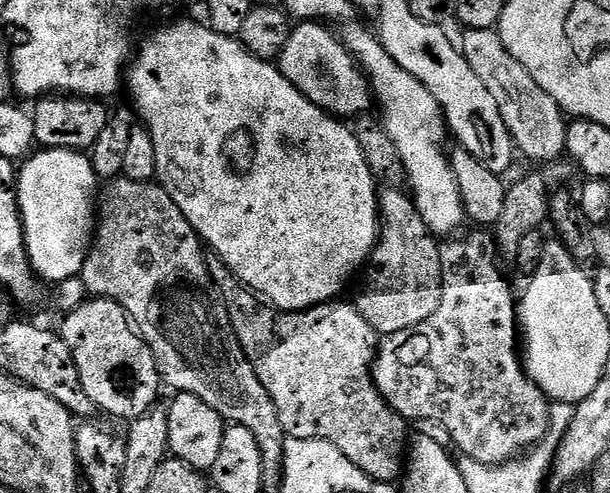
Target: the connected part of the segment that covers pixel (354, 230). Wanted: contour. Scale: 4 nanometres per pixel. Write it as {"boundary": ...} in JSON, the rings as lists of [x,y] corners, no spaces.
{"boundary":[[[171,23],[168,27],[163,27],[160,31],[155,31],[143,43],[143,48],[138,48],[137,54],[134,56],[133,62],[130,64],[129,70],[125,75],[125,87],[131,90],[131,99],[135,102],[134,110],[137,112],[138,118],[148,127],[153,137],[153,145],[157,149],[157,179],[158,182],[169,193],[169,197],[173,197],[173,201],[177,205],[177,209],[181,209],[181,213],[185,213],[185,217],[189,221],[189,225],[193,225],[193,229],[199,235],[200,240],[214,254],[221,257],[221,261],[225,261],[228,269],[241,280],[243,284],[250,287],[256,295],[262,297],[270,306],[278,307],[280,311],[306,311],[308,307],[316,307],[318,303],[330,303],[336,298],[335,295],[347,283],[347,274],[350,273],[351,267],[362,268],[367,260],[371,258],[371,251],[375,247],[375,241],[379,237],[379,197],[377,194],[377,180],[372,175],[369,165],[365,161],[365,157],[361,153],[361,145],[357,145],[354,130],[346,122],[340,121],[334,115],[328,115],[317,105],[313,105],[304,95],[299,92],[290,81],[280,73],[278,66],[274,62],[265,59],[252,59],[251,54],[244,49],[243,44],[238,38],[222,35],[213,30],[210,25],[199,23]]]}

